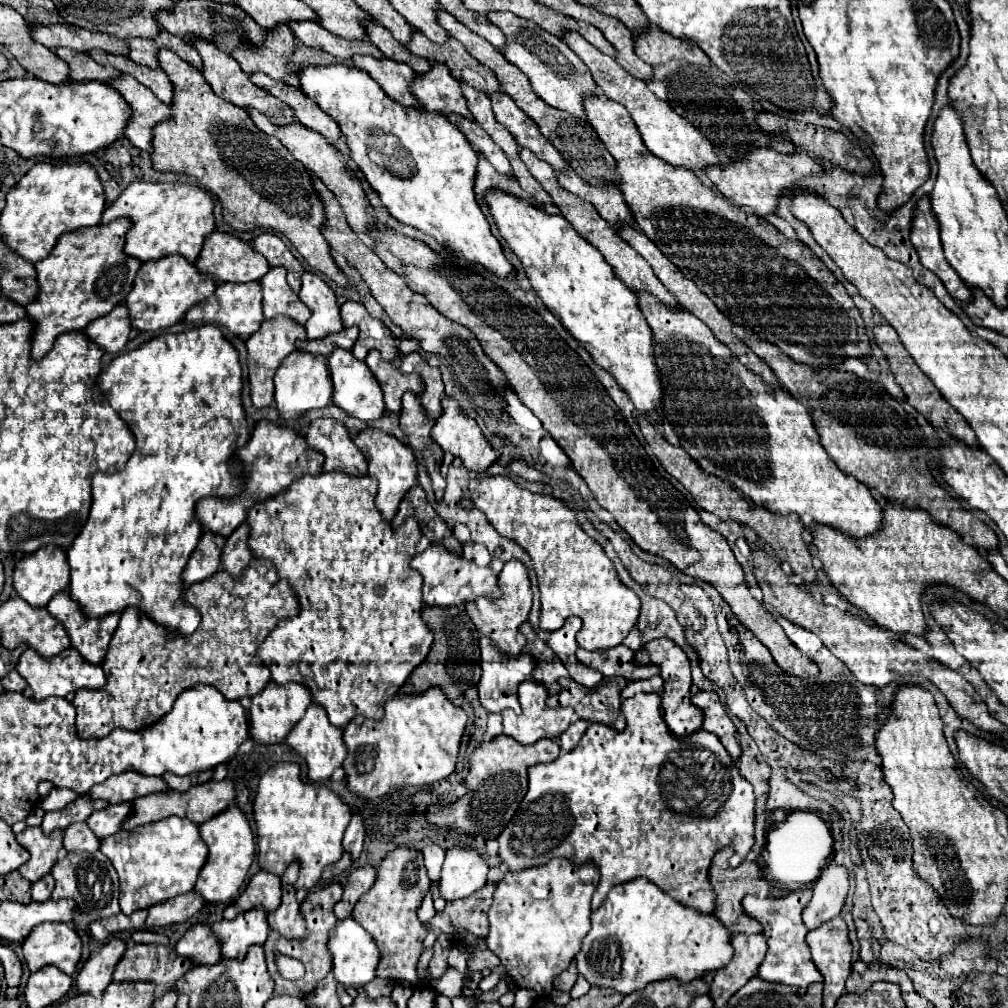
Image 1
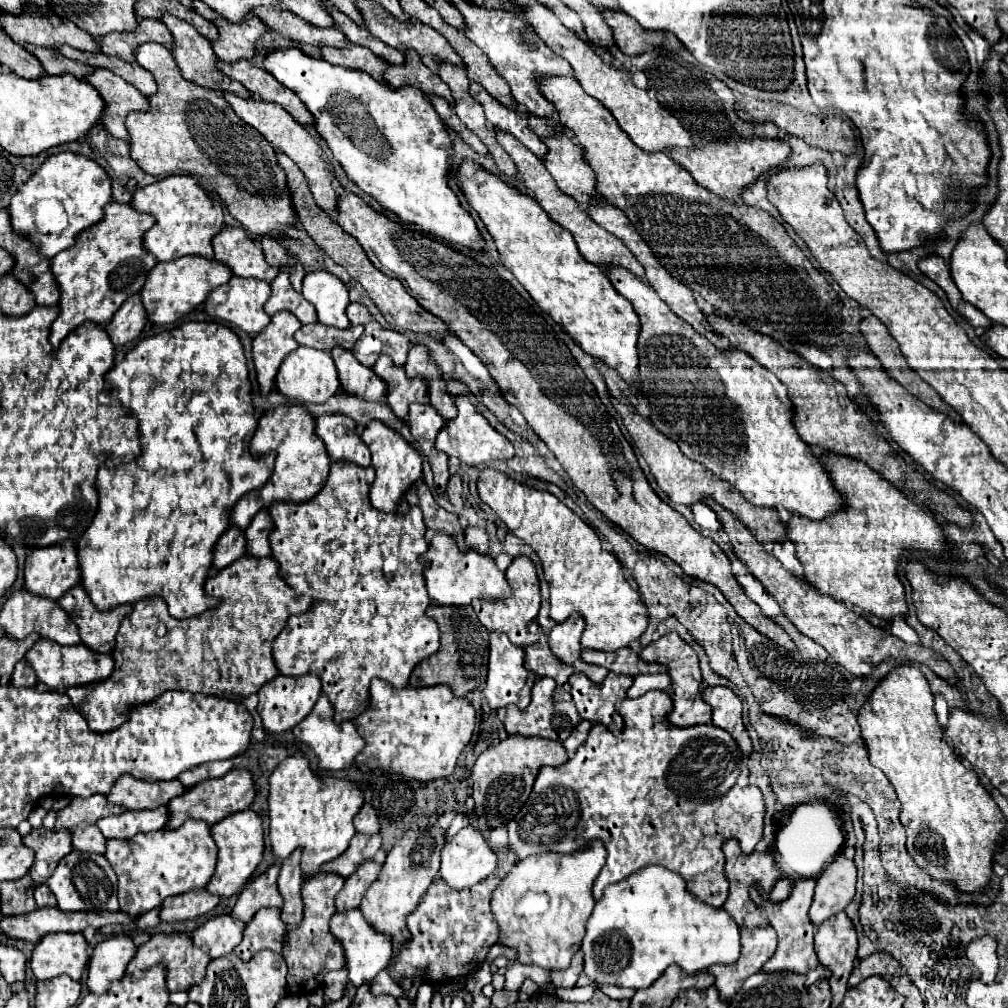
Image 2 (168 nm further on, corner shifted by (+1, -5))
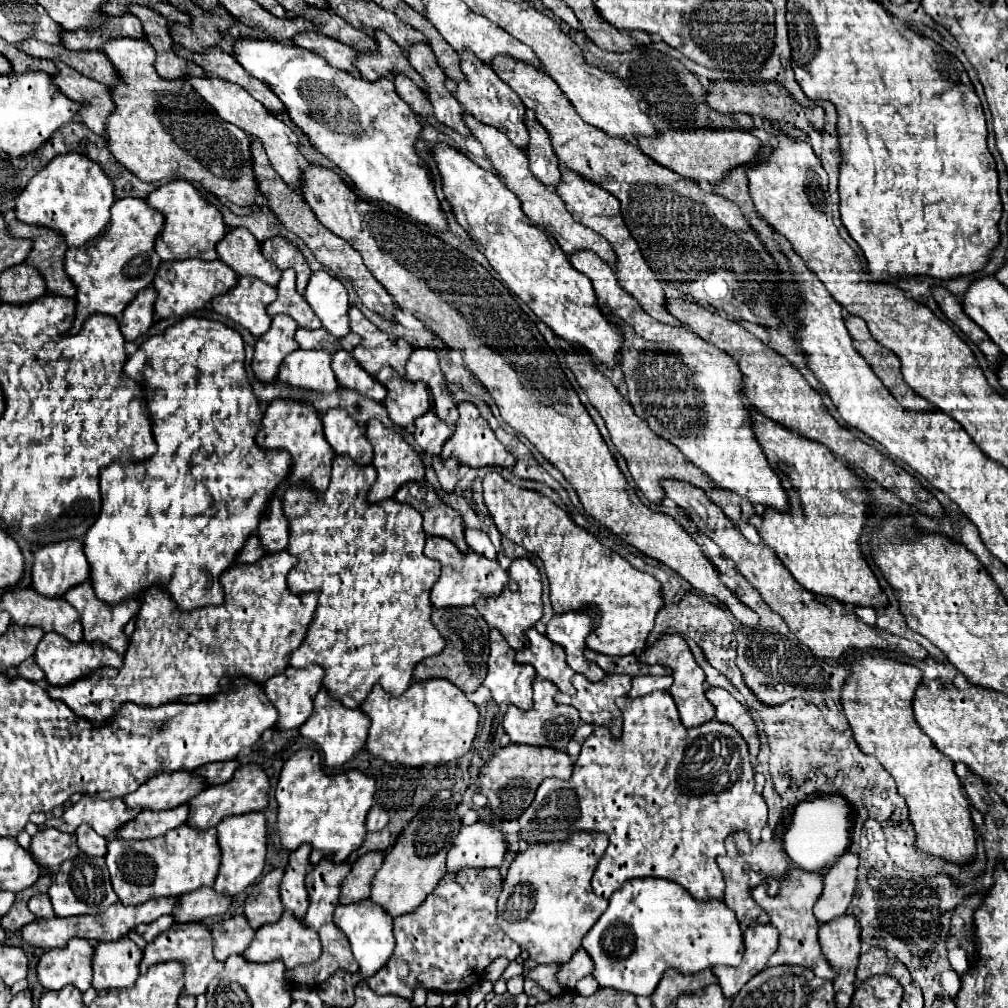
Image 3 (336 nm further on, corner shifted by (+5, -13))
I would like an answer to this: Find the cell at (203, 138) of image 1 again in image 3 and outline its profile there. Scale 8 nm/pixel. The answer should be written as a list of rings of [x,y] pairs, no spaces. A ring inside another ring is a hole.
[[[111,40],[105,44],[105,54],[113,62],[113,66],[119,70],[121,78],[125,80],[123,86],[111,88],[111,96],[117,104],[117,110],[107,120],[107,144],[111,154],[137,178],[143,182],[159,182],[171,176],[183,176],[191,182],[199,182],[205,190],[211,190],[217,198],[225,198],[227,202],[241,206],[241,208],[255,208],[259,206],[261,192],[259,184],[253,172],[253,160],[251,160],[251,140],[249,136],[219,118],[219,114],[191,88],[185,80],[165,80],[155,72],[155,50],[151,50],[151,44],[147,40]]]

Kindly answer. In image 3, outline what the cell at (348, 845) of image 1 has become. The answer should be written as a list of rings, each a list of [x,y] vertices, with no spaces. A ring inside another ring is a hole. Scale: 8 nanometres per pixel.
[[[373,804],[373,806],[371,806],[371,810],[369,810],[369,814],[367,814],[365,828],[367,828],[369,832],[377,832],[377,830],[383,830],[383,828],[387,826],[387,822],[389,822],[387,812],[385,812],[381,806]]]

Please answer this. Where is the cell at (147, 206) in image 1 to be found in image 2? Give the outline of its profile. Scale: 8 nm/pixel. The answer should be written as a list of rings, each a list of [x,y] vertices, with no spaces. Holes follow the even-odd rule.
[[[167,176],[151,186],[135,192],[131,206],[139,212],[155,216],[155,226],[145,234],[145,248],[159,260],[177,260],[179,256],[203,256],[213,258],[211,240],[223,230],[221,202],[209,196],[193,176]]]

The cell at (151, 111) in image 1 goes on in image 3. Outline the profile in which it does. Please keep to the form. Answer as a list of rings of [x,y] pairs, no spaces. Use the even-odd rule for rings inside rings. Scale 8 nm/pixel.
[[[57,62],[55,66],[59,66],[59,74],[53,76],[53,82],[59,86],[59,90],[65,96],[83,104],[79,110],[81,122],[85,122],[95,134],[105,136],[107,118],[115,112],[111,90],[99,84],[97,80],[77,74],[77,70],[73,70],[71,66],[65,66],[63,62]]]

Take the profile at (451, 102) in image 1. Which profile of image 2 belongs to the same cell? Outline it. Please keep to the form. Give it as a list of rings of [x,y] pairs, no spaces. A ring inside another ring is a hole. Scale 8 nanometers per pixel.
[[[405,50],[403,54],[405,54],[405,62],[403,62],[405,66],[389,66],[387,68],[387,82],[395,88],[415,86],[423,94],[437,94],[453,106],[449,86],[437,74],[433,74],[413,50]]]

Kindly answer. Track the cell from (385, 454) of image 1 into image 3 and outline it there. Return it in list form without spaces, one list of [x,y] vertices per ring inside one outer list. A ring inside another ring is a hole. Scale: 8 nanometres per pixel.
[[[369,420],[367,422],[367,440],[369,444],[373,446],[373,466],[377,470],[377,480],[375,484],[371,486],[369,494],[367,494],[367,502],[369,504],[375,504],[375,502],[381,502],[381,500],[387,500],[387,498],[393,498],[395,492],[407,484],[407,482],[417,482],[419,478],[425,476],[425,468],[423,468],[423,462],[421,458],[417,456],[417,452],[401,438],[399,432],[393,432],[389,428],[385,428],[379,420]]]

